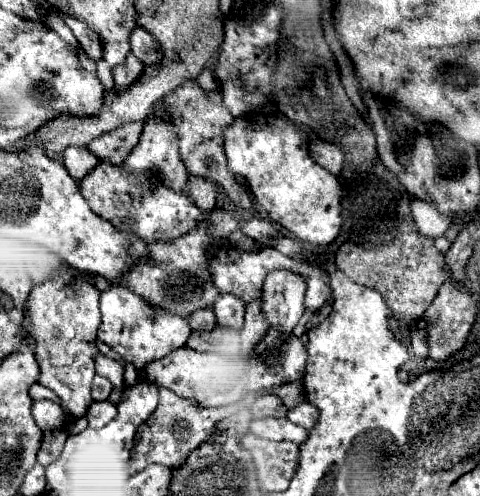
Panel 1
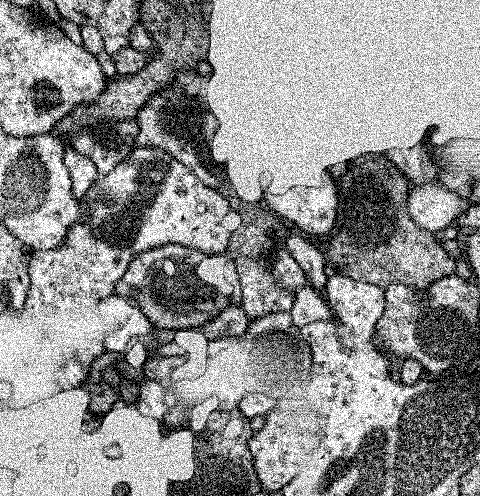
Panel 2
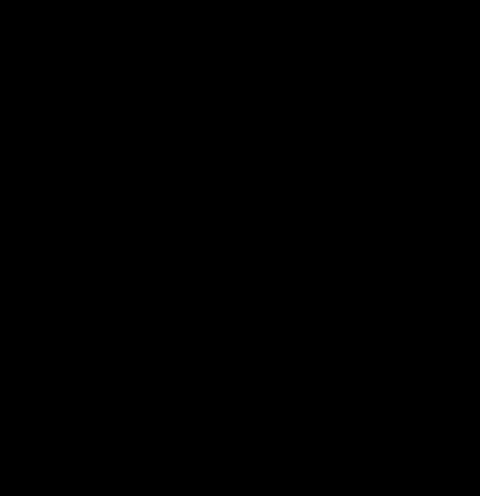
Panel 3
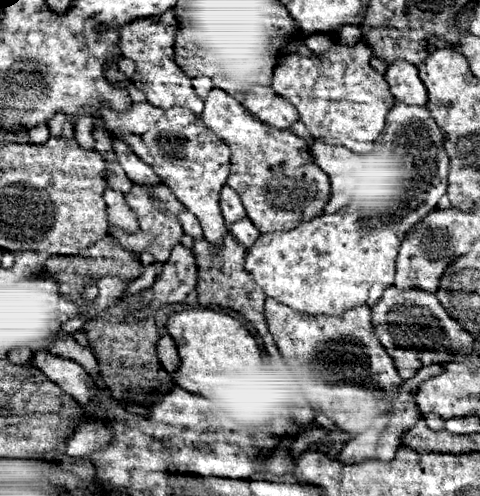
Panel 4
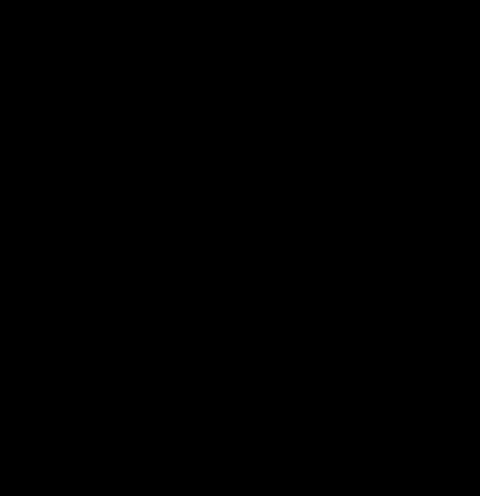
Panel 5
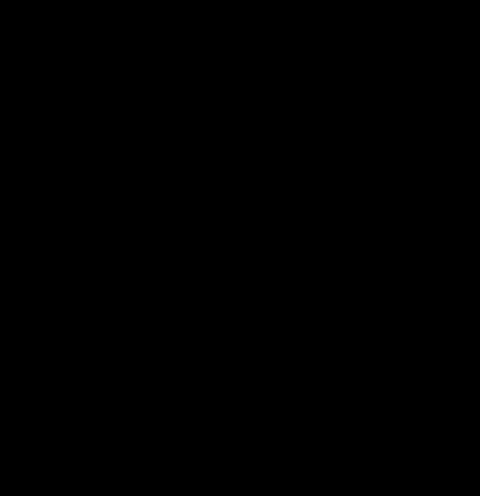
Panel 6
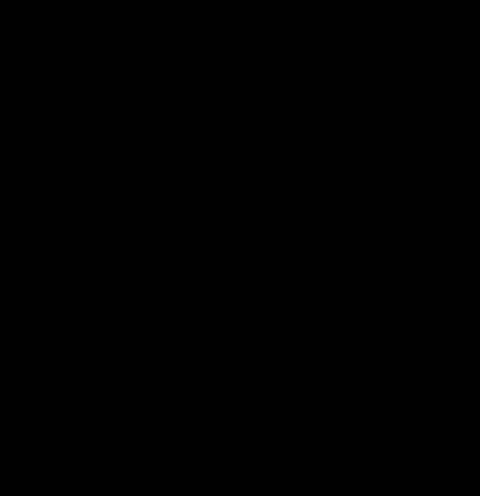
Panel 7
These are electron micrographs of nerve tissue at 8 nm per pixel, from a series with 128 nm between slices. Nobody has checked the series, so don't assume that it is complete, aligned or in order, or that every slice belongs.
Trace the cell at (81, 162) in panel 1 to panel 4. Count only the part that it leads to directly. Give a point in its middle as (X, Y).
(418, 266)

